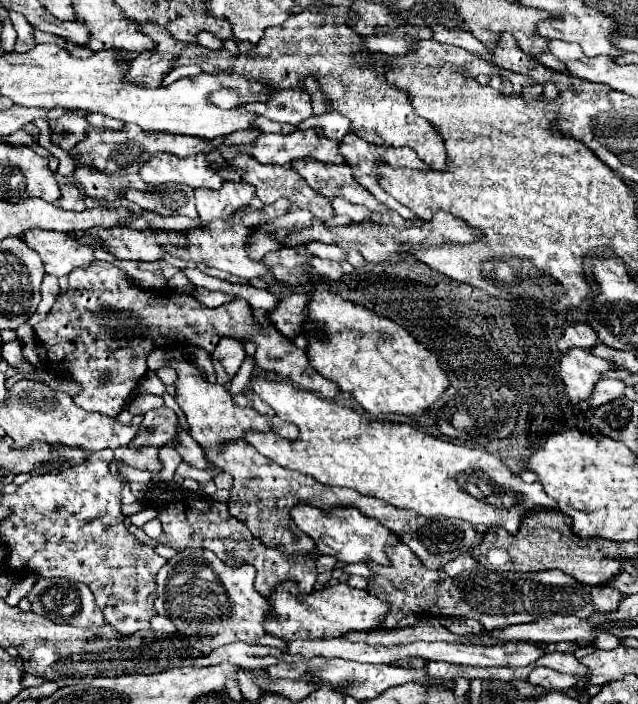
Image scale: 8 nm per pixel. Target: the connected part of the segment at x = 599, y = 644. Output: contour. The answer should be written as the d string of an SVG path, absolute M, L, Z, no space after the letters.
M601 633L591 646L597 649L615 649L617 645L619 645L619 639L617 637L613 637L609 633Z

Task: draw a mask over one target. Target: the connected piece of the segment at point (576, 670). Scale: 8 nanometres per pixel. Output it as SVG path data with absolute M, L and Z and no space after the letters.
M545 653L545 657L539 657L535 661L535 665L541 667L549 667L561 673L571 673L575 677L589 677L589 671L585 669L585 665L581 665L577 661L575 655L563 655L563 653Z

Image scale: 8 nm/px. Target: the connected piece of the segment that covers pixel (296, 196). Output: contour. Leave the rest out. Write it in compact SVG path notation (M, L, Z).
M239 155L235 161L233 161L233 181L245 181L245 183L251 183L255 189L257 189L257 197L261 199L263 205L273 205L277 199L285 197L289 199L293 205L301 207L301 209L307 209L311 211L317 219L321 221L329 221L335 213L333 213L333 207L331 207L331 201L327 197L321 197L315 189L311 189L307 185L307 181L297 173L293 171L291 167L283 167L283 165L263 165L263 163L257 163L253 157L249 155Z

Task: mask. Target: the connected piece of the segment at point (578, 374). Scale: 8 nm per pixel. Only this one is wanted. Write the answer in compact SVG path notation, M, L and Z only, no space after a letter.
M573 349L561 357L559 377L569 389L567 397L571 399L571 403L579 403L589 401L595 383L601 379L603 373L613 369L615 369L613 361L605 361L583 349Z

